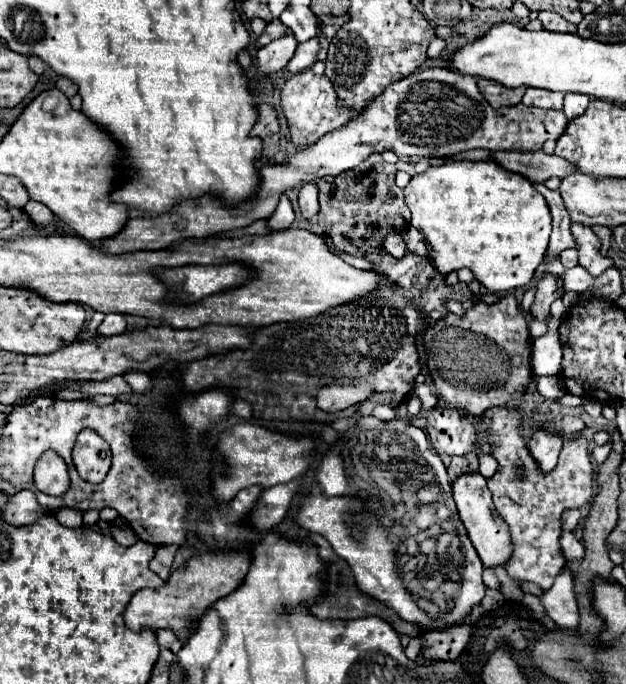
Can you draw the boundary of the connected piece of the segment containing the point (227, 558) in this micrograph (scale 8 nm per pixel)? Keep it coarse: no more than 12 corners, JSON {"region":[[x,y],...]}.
{"region":[[245,551],[191,557],[163,587],[139,589],[125,613],[131,631],[189,623],[239,587]]}

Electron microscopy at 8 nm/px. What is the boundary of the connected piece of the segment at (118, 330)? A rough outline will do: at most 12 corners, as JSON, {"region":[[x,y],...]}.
{"region":[[109,313],[97,333],[103,337],[125,333],[125,317]]}

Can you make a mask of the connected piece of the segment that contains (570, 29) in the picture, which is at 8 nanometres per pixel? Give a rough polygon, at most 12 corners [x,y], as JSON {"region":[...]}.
{"region":[[541,11],[543,29],[555,33],[575,33],[569,23],[555,11]]}

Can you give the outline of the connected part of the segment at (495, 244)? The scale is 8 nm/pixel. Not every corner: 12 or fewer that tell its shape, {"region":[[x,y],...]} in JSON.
{"region":[[449,161],[403,193],[439,273],[533,279],[551,213],[523,175]]}

